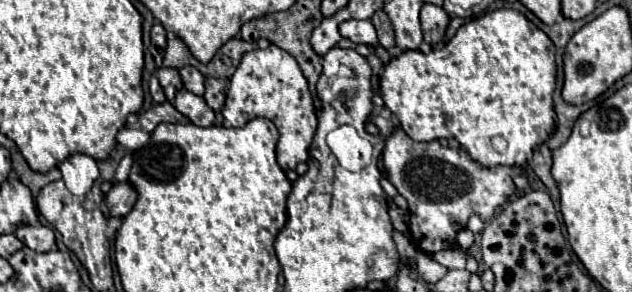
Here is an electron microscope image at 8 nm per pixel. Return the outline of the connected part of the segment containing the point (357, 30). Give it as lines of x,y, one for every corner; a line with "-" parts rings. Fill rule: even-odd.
348,19
338,25
338,31
342,37
348,37
354,43
364,43
364,45
378,45
376,39
376,29
370,21
358,21
358,19

